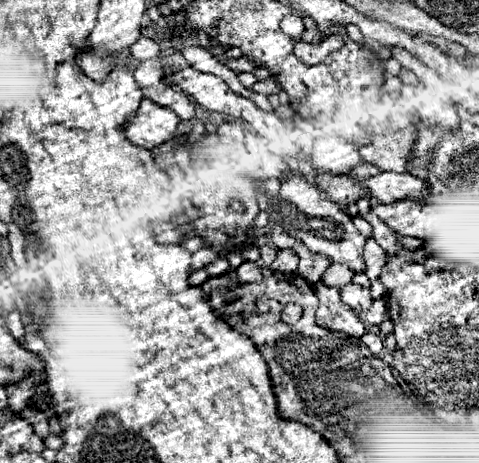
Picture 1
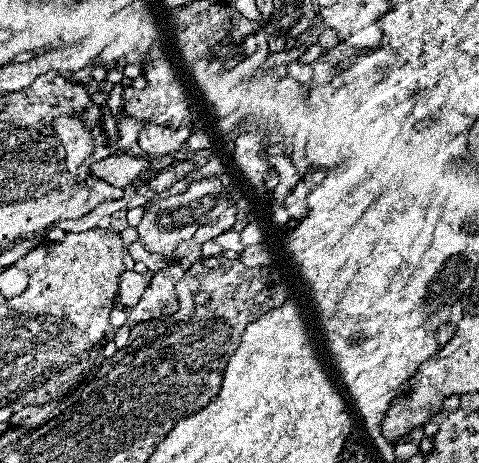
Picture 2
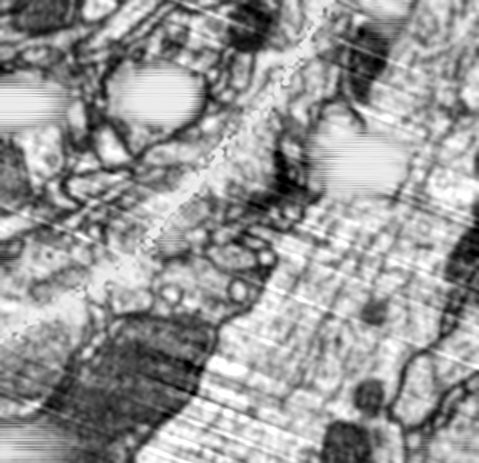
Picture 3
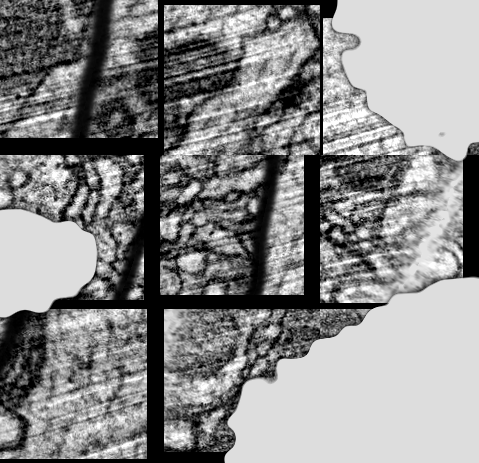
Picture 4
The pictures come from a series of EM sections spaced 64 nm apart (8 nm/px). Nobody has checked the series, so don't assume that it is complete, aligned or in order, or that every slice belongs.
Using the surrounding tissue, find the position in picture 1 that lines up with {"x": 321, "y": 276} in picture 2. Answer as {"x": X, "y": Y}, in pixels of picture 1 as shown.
{"x": 127, "y": 257}

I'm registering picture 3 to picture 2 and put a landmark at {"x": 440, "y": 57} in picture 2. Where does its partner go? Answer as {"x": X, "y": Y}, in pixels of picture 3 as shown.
{"x": 464, "y": 49}

